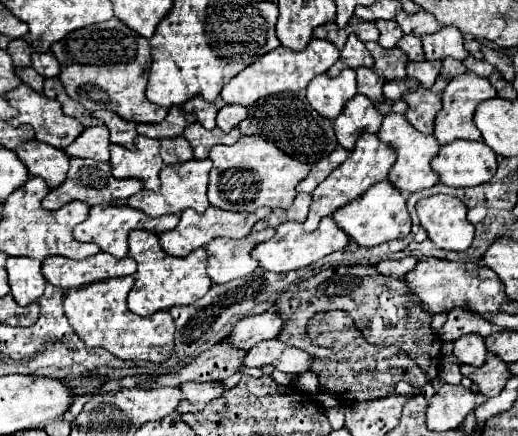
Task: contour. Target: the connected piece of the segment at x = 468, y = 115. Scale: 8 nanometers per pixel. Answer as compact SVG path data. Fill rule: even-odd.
M465 72L457 78L451 78L447 88L445 88L445 94L443 94L443 108L441 112L437 114L437 120L435 120L435 138L439 140L441 146L453 142L453 140L479 140L481 138L481 132L479 128L475 126L473 122L473 114L475 114L475 108L489 100L489 98L495 98L497 96L497 90L489 84L487 78L481 78L473 72Z

